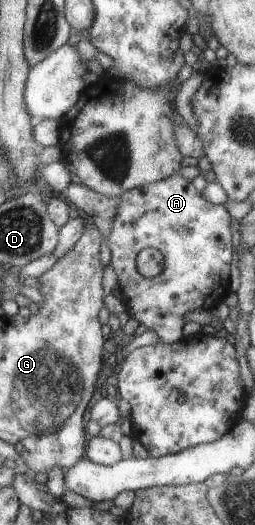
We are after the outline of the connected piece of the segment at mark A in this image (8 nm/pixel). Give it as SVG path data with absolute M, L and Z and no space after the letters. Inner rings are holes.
M182 173L173 174L162 181L148 184L139 188L134 188L124 192L120 196L120 205L118 211L116 212L116 219L113 221L111 232L108 236L108 246L112 254L111 265L114 268L118 276L118 287L123 293L123 300L127 303L127 308L132 314L132 317L137 319L141 324L145 324L147 328L155 330L156 334L161 338L161 341L164 343L174 343L183 337L183 315L186 312L191 312L197 310L197 308L202 309L214 309L219 303L223 301L225 296L231 291L229 272L231 272L231 260L233 260L233 238L231 237L231 216L229 212L225 209L223 205L214 205L210 202L207 202L202 196L201 193L197 191L197 188L191 183L191 180L188 176L183 175ZM145 249L157 249L162 253L165 258L165 268L164 272L157 275L156 277L144 277L136 267L136 258L137 255Z

